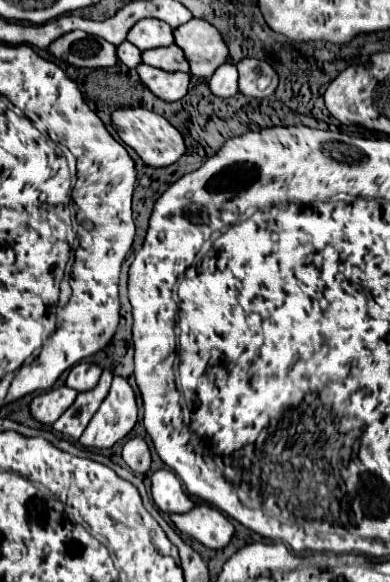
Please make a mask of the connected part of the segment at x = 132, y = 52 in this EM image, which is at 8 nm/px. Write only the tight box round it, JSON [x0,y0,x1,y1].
[116,42,142,68]

